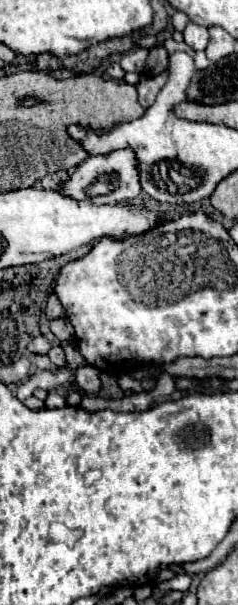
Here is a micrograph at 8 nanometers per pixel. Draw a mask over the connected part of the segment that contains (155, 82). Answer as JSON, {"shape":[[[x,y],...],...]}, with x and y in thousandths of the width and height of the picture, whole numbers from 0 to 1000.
{"shape":[[[702,117],[668,121],[668,124],[651,124],[651,127],[618,127],[618,124],[601,124],[601,131],[567,140],[567,144],[576,144],[576,154],[584,154],[584,170],[592,170],[601,180],[618,180],[626,174],[643,174],[651,160],[660,160],[668,147],[693,140],[702,127],[710,127]]]}

